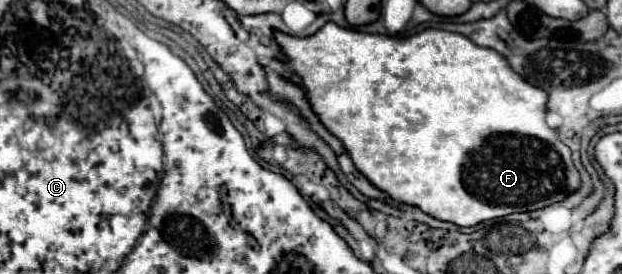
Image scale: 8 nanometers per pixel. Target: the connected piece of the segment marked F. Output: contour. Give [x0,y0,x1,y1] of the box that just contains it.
[275,23,579,227]

